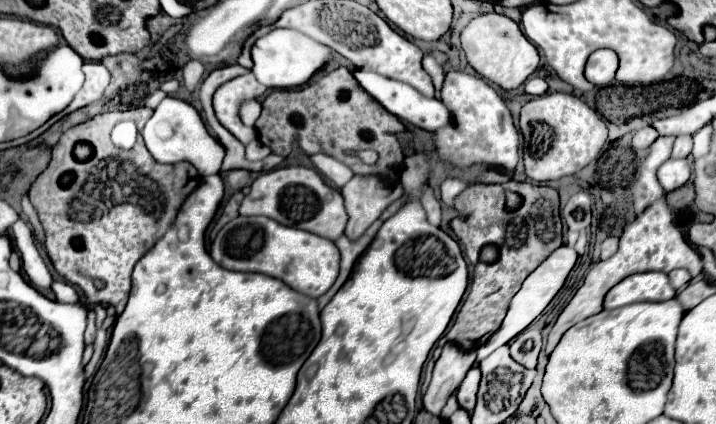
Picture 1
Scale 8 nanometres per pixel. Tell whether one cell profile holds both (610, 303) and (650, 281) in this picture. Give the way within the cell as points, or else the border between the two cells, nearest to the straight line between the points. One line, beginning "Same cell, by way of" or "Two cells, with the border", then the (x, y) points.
Same cell, by way of (632, 295)

